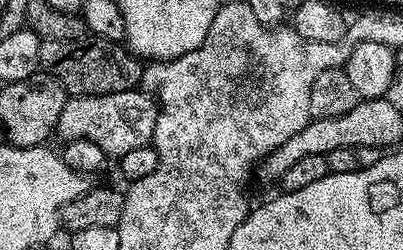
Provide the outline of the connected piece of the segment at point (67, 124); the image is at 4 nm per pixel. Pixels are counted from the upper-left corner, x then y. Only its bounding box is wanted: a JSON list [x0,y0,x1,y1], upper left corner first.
[56,88,158,159]

